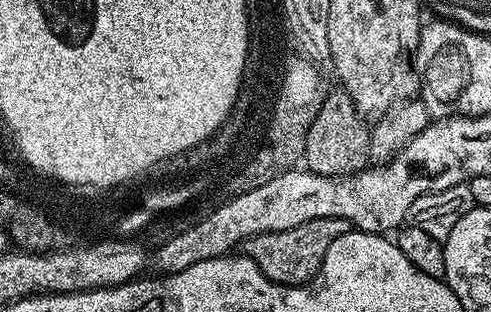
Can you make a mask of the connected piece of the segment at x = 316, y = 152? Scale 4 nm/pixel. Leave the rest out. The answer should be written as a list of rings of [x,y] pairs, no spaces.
[[[332,91],[324,97],[321,109],[314,115],[314,121],[310,124],[310,131],[305,137],[302,161],[311,173],[327,177],[345,177],[347,173],[357,173],[359,169],[365,168],[369,164],[370,143],[369,122],[360,116],[360,112],[356,110],[350,99],[350,95],[343,91],[337,91],[337,93]]]

